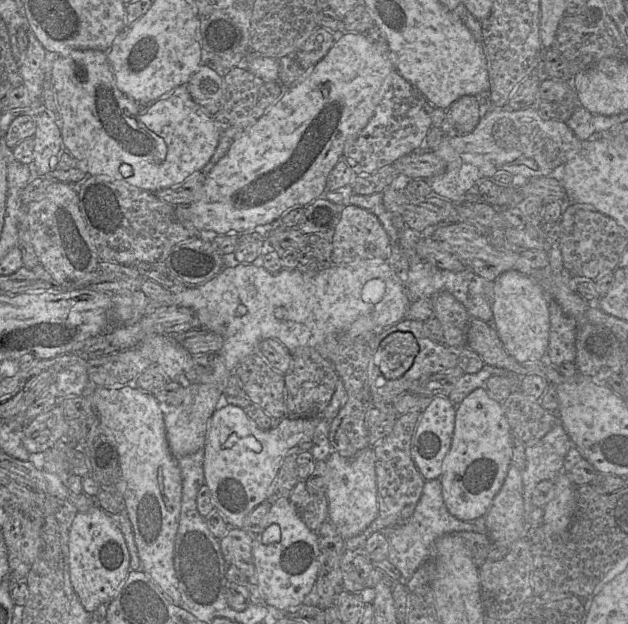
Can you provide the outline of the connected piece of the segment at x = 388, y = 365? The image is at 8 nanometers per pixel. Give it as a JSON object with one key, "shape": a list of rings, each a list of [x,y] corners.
{"shape":[[[393,332],[386,336],[374,353],[374,363],[387,380],[400,378],[411,366],[418,345],[408,332]]]}

